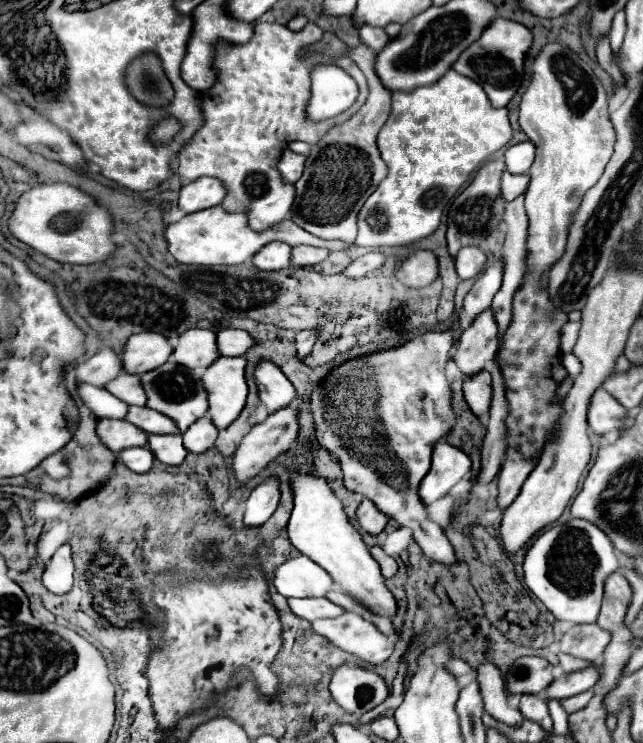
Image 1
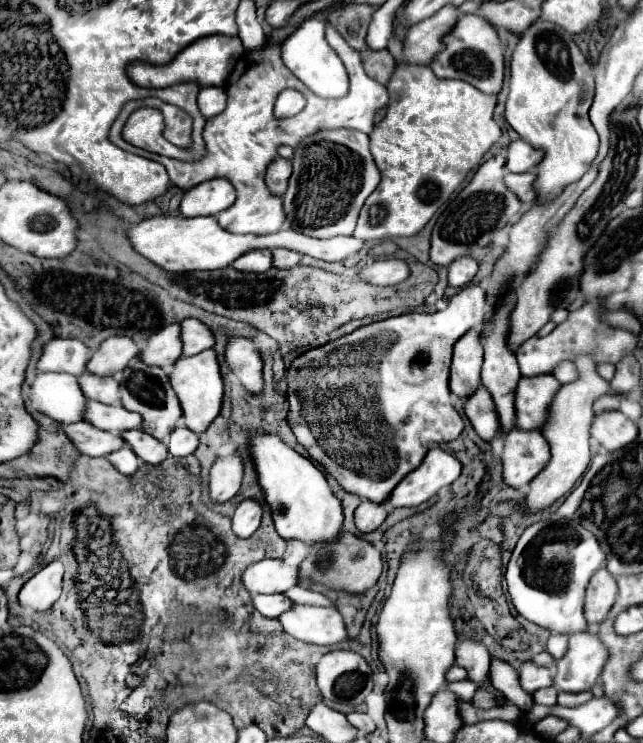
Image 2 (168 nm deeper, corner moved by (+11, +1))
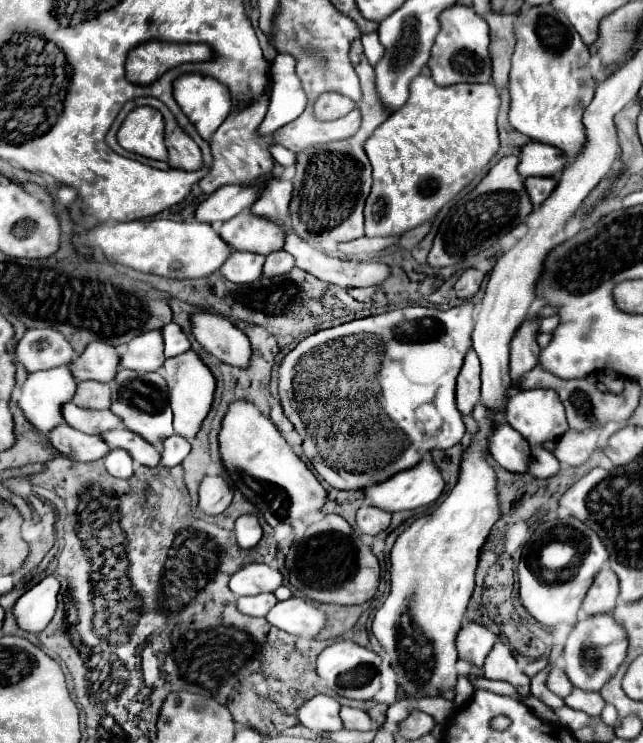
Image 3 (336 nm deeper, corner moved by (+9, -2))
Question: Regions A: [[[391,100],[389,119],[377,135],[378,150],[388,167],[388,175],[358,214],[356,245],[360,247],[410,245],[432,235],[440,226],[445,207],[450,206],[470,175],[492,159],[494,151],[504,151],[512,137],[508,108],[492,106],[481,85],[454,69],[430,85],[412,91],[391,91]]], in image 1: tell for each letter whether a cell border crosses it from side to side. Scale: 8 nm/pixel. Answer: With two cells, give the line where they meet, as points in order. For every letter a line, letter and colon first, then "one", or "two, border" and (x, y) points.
A: one

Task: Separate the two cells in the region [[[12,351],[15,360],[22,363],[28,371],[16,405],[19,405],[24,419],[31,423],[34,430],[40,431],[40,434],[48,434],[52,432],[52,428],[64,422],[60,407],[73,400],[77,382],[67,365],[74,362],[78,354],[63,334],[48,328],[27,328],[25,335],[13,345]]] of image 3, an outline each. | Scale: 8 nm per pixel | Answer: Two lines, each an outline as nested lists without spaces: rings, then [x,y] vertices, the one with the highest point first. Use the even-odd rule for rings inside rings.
[[[27,328],[12,351],[28,373],[69,365],[78,357],[63,334],[48,328]]]
[[[67,365],[34,371],[28,373],[26,381],[21,386],[21,395],[17,398],[16,405],[19,405],[24,419],[31,423],[34,430],[40,431],[40,434],[48,434],[52,432],[52,428],[64,422],[60,407],[63,407],[64,403],[72,402],[76,387],[77,382]]]

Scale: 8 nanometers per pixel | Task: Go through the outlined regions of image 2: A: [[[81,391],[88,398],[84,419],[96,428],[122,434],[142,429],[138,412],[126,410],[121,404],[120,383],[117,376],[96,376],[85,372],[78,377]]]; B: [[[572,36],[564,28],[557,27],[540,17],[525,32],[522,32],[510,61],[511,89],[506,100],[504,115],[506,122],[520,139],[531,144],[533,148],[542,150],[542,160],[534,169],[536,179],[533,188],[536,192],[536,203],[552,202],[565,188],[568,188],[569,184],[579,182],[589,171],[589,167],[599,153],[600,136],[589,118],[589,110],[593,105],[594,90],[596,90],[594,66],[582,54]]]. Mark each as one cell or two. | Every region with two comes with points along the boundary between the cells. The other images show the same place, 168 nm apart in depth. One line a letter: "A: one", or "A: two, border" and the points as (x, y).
A: two, border (88, 400), (94, 399), (109, 404), (120, 403)
B: one

